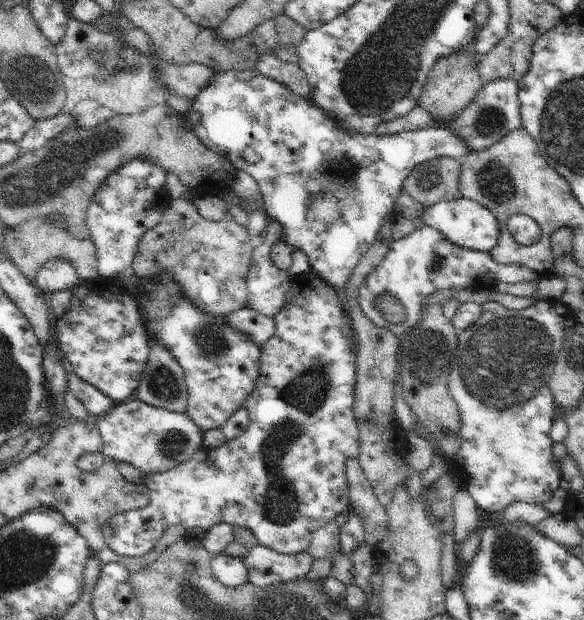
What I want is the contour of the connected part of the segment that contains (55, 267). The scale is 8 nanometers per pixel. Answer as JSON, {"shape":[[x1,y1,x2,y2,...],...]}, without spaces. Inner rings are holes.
{"shape":[[64,258,48,260,35,276,35,285,46,295,54,294,58,291,69,290,72,292,76,286,82,283,78,278,78,272,74,264,70,264]]}

